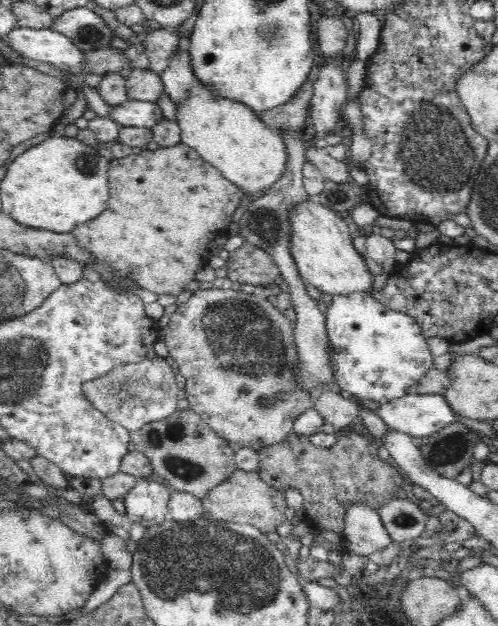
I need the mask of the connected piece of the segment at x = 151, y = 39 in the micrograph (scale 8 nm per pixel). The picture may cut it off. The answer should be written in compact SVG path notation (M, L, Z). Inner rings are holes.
M163 28L144 32L140 36L144 51L149 59L149 69L159 76L169 68L171 59L175 57L182 41L176 33L168 32Z

